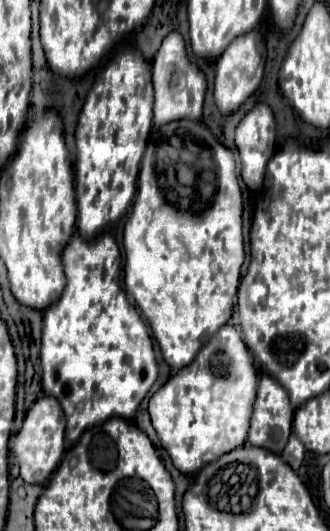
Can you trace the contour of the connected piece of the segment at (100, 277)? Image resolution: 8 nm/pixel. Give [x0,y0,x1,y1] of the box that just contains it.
[40,233,158,445]

